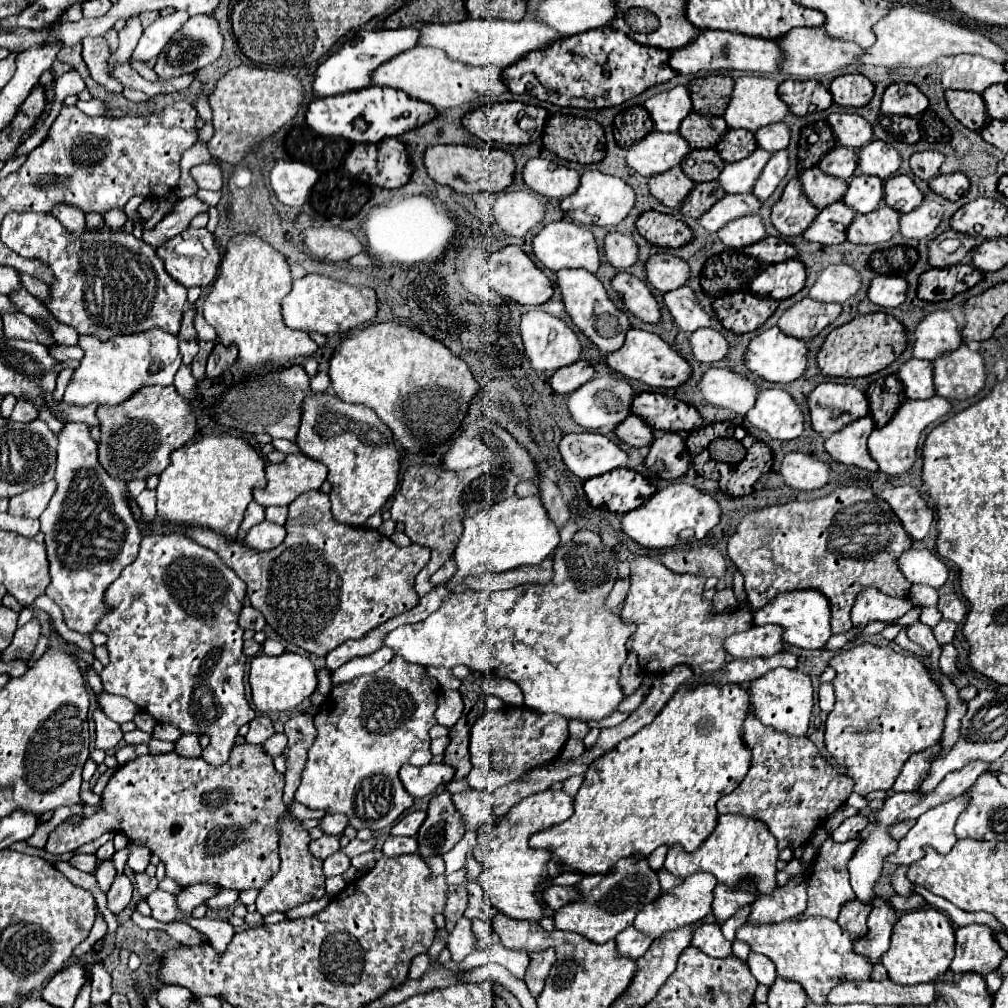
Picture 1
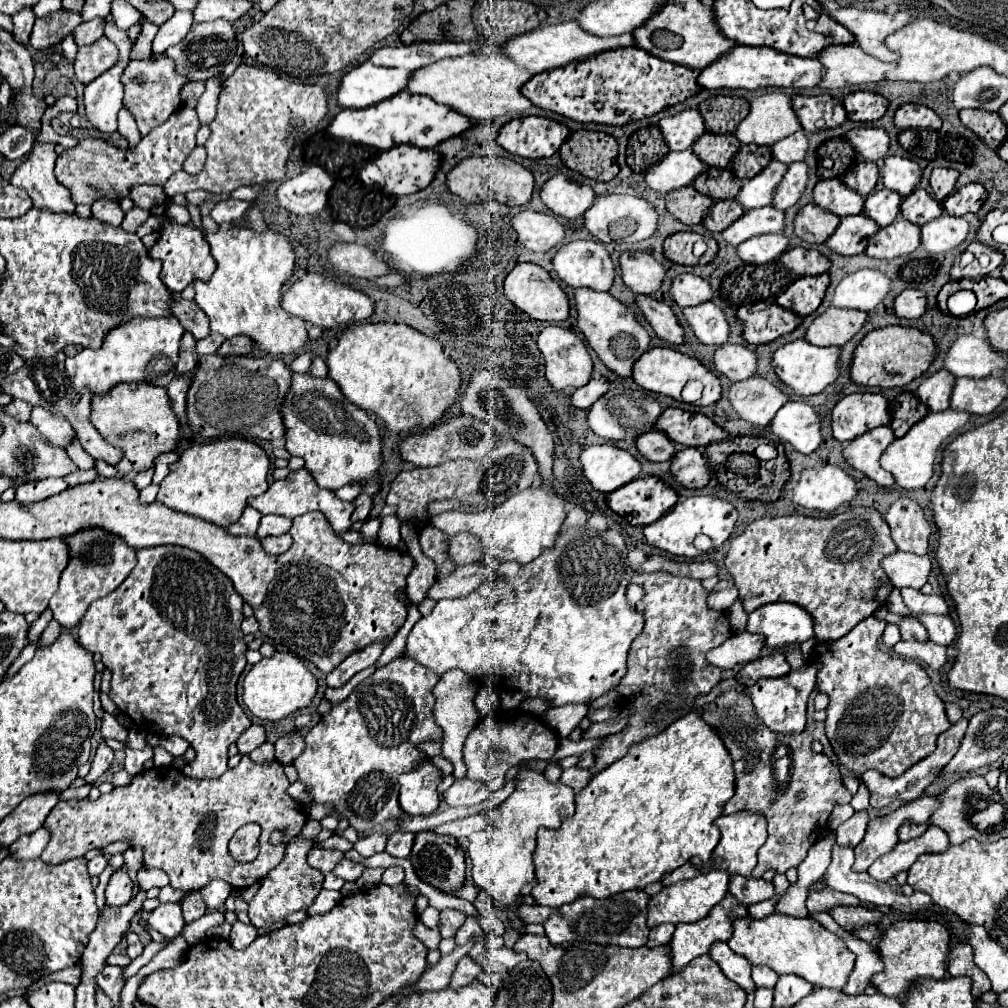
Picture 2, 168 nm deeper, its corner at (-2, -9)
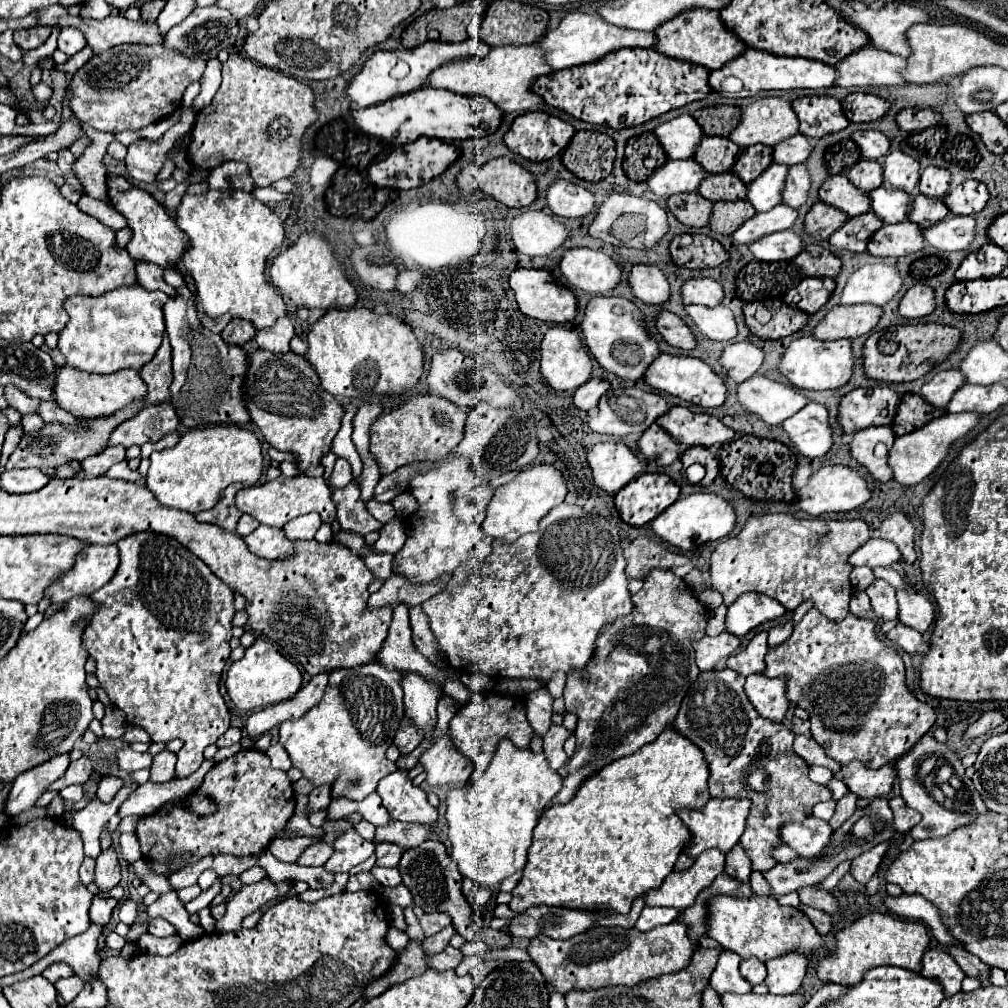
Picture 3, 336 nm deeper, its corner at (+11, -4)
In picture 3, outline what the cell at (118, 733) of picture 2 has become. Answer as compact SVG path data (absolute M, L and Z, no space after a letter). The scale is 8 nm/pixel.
M129 745L117 749L117 765L123 771L127 771L127 773L133 773L133 771L139 771L139 769L149 767L151 765L151 759L153 759L151 753L135 753Z

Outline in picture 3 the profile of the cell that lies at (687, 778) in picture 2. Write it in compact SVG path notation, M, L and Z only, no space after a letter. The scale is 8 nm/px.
M673 727L643 745L633 755L615 759L591 777L587 777L569 803L551 805L533 829L533 843L529 847L523 877L513 889L509 907L523 913L531 905L563 905L571 909L607 909L627 915L631 901L655 889L673 871L673 865L691 843L691 833L677 817L679 809L699 811L709 801L709 765L703 751L685 739Z

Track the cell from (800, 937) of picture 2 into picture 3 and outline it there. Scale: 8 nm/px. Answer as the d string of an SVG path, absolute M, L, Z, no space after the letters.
M751 895L751 899L735 899L735 897L715 897L709 903L709 937L715 939L723 949L737 953L741 959L757 957L763 963L787 953L815 953L825 947L823 937L817 933L813 923L799 909L783 907L775 899Z

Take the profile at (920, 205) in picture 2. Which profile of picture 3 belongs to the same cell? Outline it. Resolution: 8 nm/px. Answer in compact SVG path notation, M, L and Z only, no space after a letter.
M917 195L917 197L913 197L913 203L911 203L909 221L917 223L919 227L927 227L927 225L933 225L939 219L943 219L947 213L949 211L947 211L945 203L941 203L941 199Z

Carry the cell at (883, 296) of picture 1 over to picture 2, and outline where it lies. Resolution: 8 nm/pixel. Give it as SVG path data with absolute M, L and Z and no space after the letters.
M904 290L894 300L894 312L900 318L920 318L926 312L926 292Z

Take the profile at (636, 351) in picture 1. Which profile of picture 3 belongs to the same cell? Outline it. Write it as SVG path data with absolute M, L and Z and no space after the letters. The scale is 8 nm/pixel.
M659 353L653 361L651 367L647 367L643 381L653 387L655 391L663 391L669 395L675 395L683 401L697 403L701 407L719 407L725 401L725 385L717 373L711 371L709 365L705 365L701 359L689 357L689 355L669 355L669 353Z

